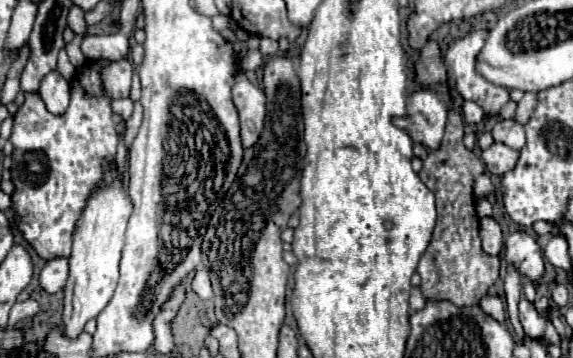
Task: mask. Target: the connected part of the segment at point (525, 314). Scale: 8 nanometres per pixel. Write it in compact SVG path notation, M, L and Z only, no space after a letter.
M526 299L520 301L520 323L524 327L524 333L532 339L542 339L546 329L546 317L534 309L534 305Z

